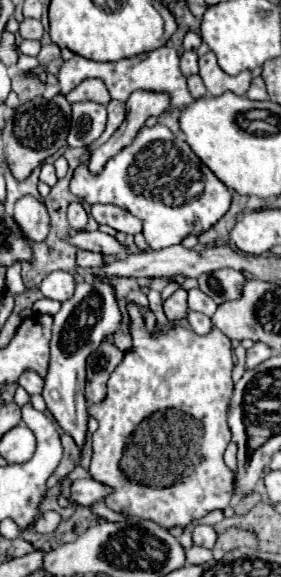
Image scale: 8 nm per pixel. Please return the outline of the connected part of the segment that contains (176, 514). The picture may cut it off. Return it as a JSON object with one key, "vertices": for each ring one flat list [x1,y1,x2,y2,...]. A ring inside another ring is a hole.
{"vertices":[[128,304,128,314,132,350,126,352,120,366,110,374,104,402,88,408,88,414,98,420,98,430,92,434,94,454,90,476,112,488,104,498,110,510,124,516,154,520,164,528,184,528,212,510,224,510,236,494,234,474,222,460,230,442,226,412,228,400,232,398,232,344,218,328,200,336,180,324,164,326,156,322,156,330,150,334,136,304],[134,392,148,392,146,400,136,398,138,394]]}

